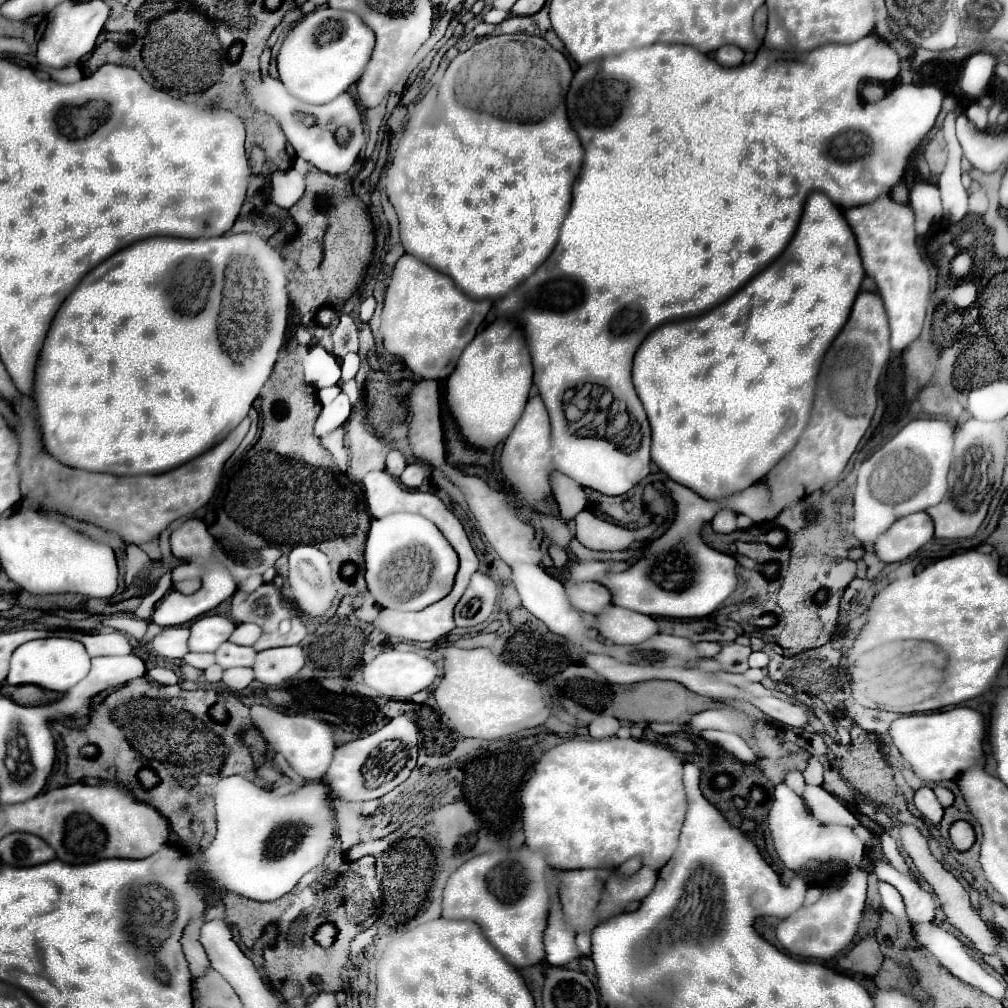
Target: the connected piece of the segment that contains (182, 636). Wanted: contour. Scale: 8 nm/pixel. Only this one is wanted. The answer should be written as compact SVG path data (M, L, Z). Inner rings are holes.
M171 626L171 628L165 628L159 636L155 636L147 648L153 656L181 660L189 652L187 640L189 640L187 626Z

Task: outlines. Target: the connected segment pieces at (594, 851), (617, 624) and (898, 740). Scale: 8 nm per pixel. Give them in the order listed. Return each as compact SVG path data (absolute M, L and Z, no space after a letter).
M635 738L567 740L547 750L535 764L531 778L521 790L521 802L527 846L545 852L555 868L615 868L633 856L641 856L643 866L661 870L677 848L687 812L683 762L671 750Z
M609 606L597 616L599 632L613 644L641 644L649 636L659 634L659 624L653 616L645 616L619 606Z
M957 706L945 712L901 716L891 724L889 734L903 758L911 764L913 772L925 782L955 780L961 772L973 768L983 758L985 720L973 708Z

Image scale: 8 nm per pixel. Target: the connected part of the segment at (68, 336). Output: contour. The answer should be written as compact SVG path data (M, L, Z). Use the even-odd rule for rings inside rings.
M229 234L221 236L221 238L173 238L173 236L153 236L153 238L145 238L145 240L139 240L119 252L115 252L113 256L109 256L105 262L101 262L99 266L95 266L81 282L79 286L73 290L73 294L63 302L63 306L59 308L59 312L55 314L53 318L53 324L47 332L47 338L45 338L45 344L43 344L43 350L41 350L41 364L37 368L37 376L35 376L35 390L33 390L33 400L37 404L37 410L39 410L39 418L41 418L41 428L43 428L43 442L45 442L45 450L57 458L59 462L63 462L65 466L71 466L71 468L81 468L81 470L87 470L87 472L107 472L107 474L115 474L115 476L137 476L137 474L163 474L163 472L169 472L197 456L201 456L203 452L207 452L209 448L213 448L215 444L221 442L221 434L223 430L227 428L227 434L231 432L231 428L237 428L237 424L247 416L247 412L251 410L255 398L259 396L261 388L263 388L263 382L265 380L257 380L257 376L253 376L253 372L249 370L249 364L245 364L241 368L241 364L233 364L229 360L227 354L223 354L223 348L221 348L221 342L219 342L219 336L217 336L217 318L219 318L219 310L221 310L221 286L223 286L223 272L229 264Z

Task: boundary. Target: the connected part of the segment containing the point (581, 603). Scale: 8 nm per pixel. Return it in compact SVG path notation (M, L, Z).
M597 582L573 584L573 586L567 586L565 592L575 608L593 616L597 616L597 612L601 612L605 604L611 604L611 592L603 584L597 584Z

